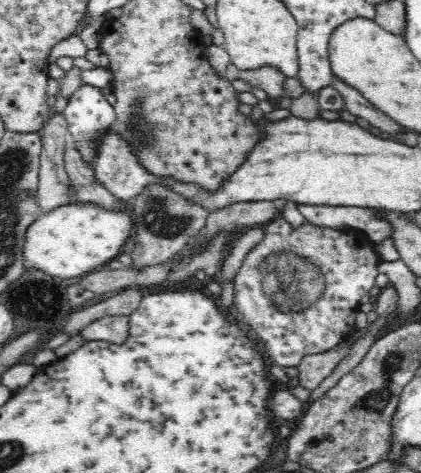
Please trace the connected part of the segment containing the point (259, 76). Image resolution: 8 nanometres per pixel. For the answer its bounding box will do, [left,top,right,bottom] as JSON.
[225,63,288,100]

